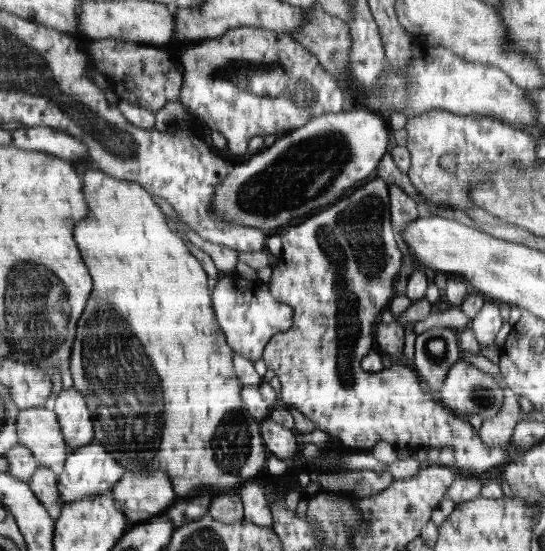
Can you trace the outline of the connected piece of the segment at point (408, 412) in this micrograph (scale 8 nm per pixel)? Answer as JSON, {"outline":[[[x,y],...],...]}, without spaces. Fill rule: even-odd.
{"outline":[[[377,176],[337,200],[335,206],[314,212],[302,224],[286,227],[280,236],[282,253],[272,267],[269,292],[280,303],[293,307],[293,326],[272,336],[262,356],[266,367],[281,381],[279,400],[301,411],[317,429],[350,450],[368,452],[377,442],[389,442],[396,452],[404,449],[409,455],[417,448],[453,448],[455,466],[470,476],[508,464],[515,453],[510,446],[489,447],[479,437],[479,429],[443,410],[437,400],[427,400],[419,374],[410,366],[397,360],[381,372],[367,372],[361,367],[363,356],[373,352],[377,318],[395,296],[393,284],[403,269],[402,248],[391,230],[389,211],[389,188]]]}

